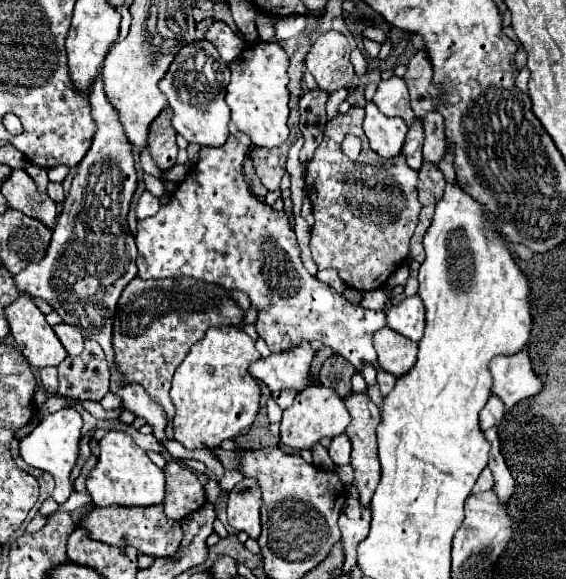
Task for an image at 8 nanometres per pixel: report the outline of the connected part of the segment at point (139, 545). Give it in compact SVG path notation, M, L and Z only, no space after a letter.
M97 507L89 513L81 523L89 531L91 539L109 543L109 545L131 545L139 553L151 555L151 557L173 557L181 543L181 523L175 519L169 519L161 507Z

